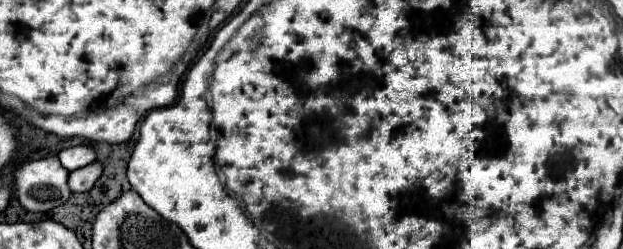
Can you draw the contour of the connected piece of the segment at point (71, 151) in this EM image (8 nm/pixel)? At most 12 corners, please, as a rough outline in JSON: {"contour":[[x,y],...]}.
{"contour":[[85,145],[57,153],[67,171],[95,161],[95,151]]}

